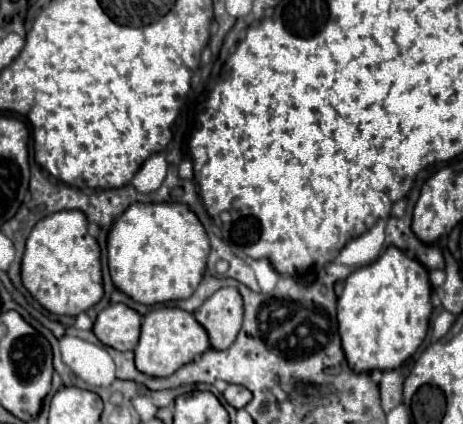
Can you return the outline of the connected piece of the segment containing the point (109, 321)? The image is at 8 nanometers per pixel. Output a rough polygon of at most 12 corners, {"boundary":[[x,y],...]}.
{"boundary":[[125,304],[97,314],[93,332],[119,352],[133,350],[141,316]]}

